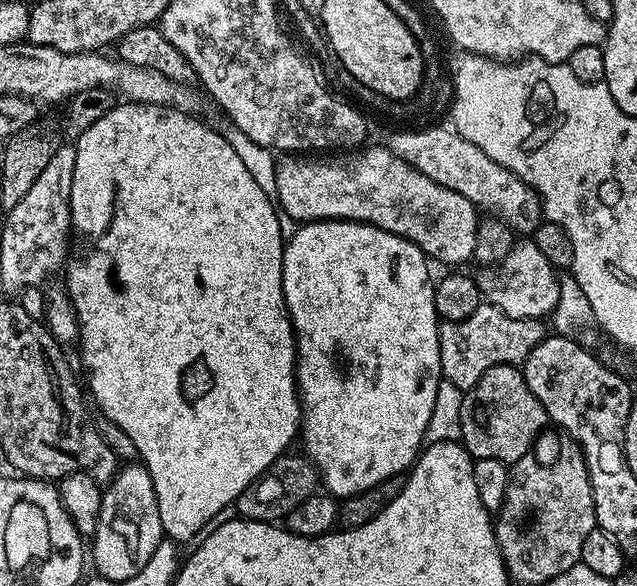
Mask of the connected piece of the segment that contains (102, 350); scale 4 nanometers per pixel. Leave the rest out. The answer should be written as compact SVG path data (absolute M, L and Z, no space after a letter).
M120 102L120 103L117 103L117 105L116 105L116 107L114 107L114 108L111 108L111 109L110 109L110 110L109 110L109 111L108 111L108 113L107 113L107 114L105 114L105 115L104 115L104 116L103 116L103 117L102 117L102 118L98 118L98 122L94 122L94 126L90 126L90 130L86 130L86 131L85 131L85 132L84 132L84 133L83 133L83 134L81 134L81 136L77 136L77 137L75 137L75 140L74 140L74 147L75 147L75 150L76 150L76 157L75 157L75 158L74 158L74 182L73 182L73 183L72 183L72 185L71 185L71 186L70 186L70 210L71 210L71 211L72 211L72 232L73 232L73 233L74 233L74 239L73 239L73 240L72 240L72 241L71 241L71 244L70 244L70 255L69 255L69 256L68 256L68 257L67 257L67 260L66 260L66 272L67 272L67 268L68 268L68 285L66 285L66 291L67 291L67 294L68 294L68 296L69 296L69 297L70 297L70 298L71 298L71 300L72 300L72 305L73 305L73 306L74 306L74 310L75 310L75 311L76 311L76 317L77 317L77 318L78 318L78 322L79 322L79 323L80 323L80 339L79 339L79 341L78 341L78 349L79 349L79 348L80 348L80 360L81 360L81 362L82 362L82 363L84 363L84 368L85 368L85 370L86 370L86 371L88 371L88 372L89 372L89 376L88 376L88 384L89 384L89 386L90 386L90 387L92 387L92 396L93 396L93 398L94 398L94 399L96 399L96 404L97 404L97 406L98 406L98 407L100 407L100 408L101 408L101 410L102 410L102 411L104 411L104 412L101 412L101 413L102 413L102 416L103 416L103 419L106 419L106 420L109 420L109 421L110 421L110 422L114 422L114 426L118 426L118 427L119 427L119 428L120 428L120 429L121 429L121 430L122 430L122 431L123 431L123 432L125 432L125 433L126 433L126 434L130 434L130 439L131 439L131 440L133 440L133 441L134 441L134 446L138 446L138 457L139 457L139 459L140 459L140 460L141 460L141 461L142 461L142 463L143 463L143 465L144 465L144 467L145 467L145 468L147 468L147 470L148 470L148 473L149 473L149 474L150 474L150 478L151 478L151 479L152 479L152 481L153 481L153 482L154 482L154 490L155 490L155 491L156 491L156 497L157 497L157 498L158 498L158 514L159 514L159 515L160 515L160 521L161 521L161 522L162 522L162 526L163 526L163 527L164 527L164 535L165 535L165 537L167 537L167 539L169 539L169 540L175 540L175 541L177 541L177 542L183 542L183 540L184 540L184 542L191 542L191 540L193 540L193 539L194 539L194 537L196 537L196 536L199 536L199 535L201 535L201 533L203 533L203 532L204 532L204 527L205 527L205 526L206 526L206 522L210 522L210 518L214 518L214 514L218 514L218 510L222 510L222 509L223 509L223 508L225 508L225 507L226 507L226 506L227 506L227 504L235 504L235 503L236 503L236 499L237 499L237 498L238 498L238 497L240 497L240 495L241 495L241 494L242 494L242 490L246 490L246 486L250 486L250 482L254 482L254 481L255 481L255 480L256 480L256 479L257 479L257 478L258 478L258 477L260 477L260 476L261 476L261 475L262 475L262 473L264 473L264 472L265 472L265 471L266 471L266 470L267 470L267 469L268 469L268 468L269 468L269 467L270 467L270 466L271 466L271 465L272 465L272 464L273 464L273 463L274 463L274 462L275 462L275 461L276 461L276 460L277 460L277 458L278 458L278 457L279 457L279 456L283 456L283 455L285 455L285 453L287 453L287 452L288 452L288 451L289 451L289 449L291 449L291 448L288 448L288 447L290 447L290 446L291 446L291 444L292 444L292 439L294 439L294 438L295 438L295 436L296 436L296 439L297 439L297 436L298 436L298 433L299 433L299 432L300 432L300 431L301 431L301 428L302 428L302 413L301 413L301 411L300 411L300 393L299 393L299 392L297 392L297 390L296 390L296 331L295 331L295 330L294 330L294 329L293 329L293 328L292 328L292 320L291 320L291 318L289 318L289 317L288 317L288 304L287 304L287 303L286 303L286 302L285 302L285 301L284 301L284 283L283 283L283 282L282 282L282 262L283 262L283 261L284 261L284 246L285 246L285 243L286 243L286 239L285 239L285 238L284 238L284 236L283 236L283 234L282 234L282 231L280 231L280 230L279 230L279 211L278 211L278 208L277 208L277 205L276 205L276 204L275 204L275 203L274 203L274 200L273 200L273 197L271 197L271 196L268 196L268 195L267 195L267 194L266 194L266 190L262 190L262 186L258 186L258 182L254 182L254 178L253 178L253 176L252 176L252 175L250 175L250 170L246 170L246 165L244 165L244 164L243 164L243 163L242 163L242 158L238 158L238 153L236 153L236 151L234 151L234 146L230 146L230 142L226 142L226 138L225 138L225 137L224 137L224 135L223 135L223 134L221 134L221 133L220 133L220 132L219 132L219 131L218 131L218 132L217 132L217 133L216 133L216 132L215 132L215 130L214 130L214 129L212 129L212 128L207 128L207 126L206 126L206 125L204 125L204 124L203 124L203 122L202 122L202 121L200 121L200 120L196 120L196 119L200 119L200 118L197 118L197 117L196 117L196 116L195 116L195 115L192 115L192 114L189 114L189 113L187 113L187 112L180 112L180 111L178 111L178 110L177 110L177 109L176 109L176 108L167 108L167 107L166 107L166 106L162 106L162 105L161 105L161 104L137 104L137 103L135 103L135 102Z

